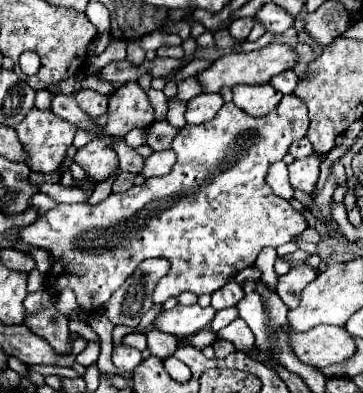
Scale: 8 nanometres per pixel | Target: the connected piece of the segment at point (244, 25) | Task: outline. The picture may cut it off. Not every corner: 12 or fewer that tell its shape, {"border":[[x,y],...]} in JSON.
{"border":[[240,18],[228,30],[234,40],[244,42],[254,18]]}

